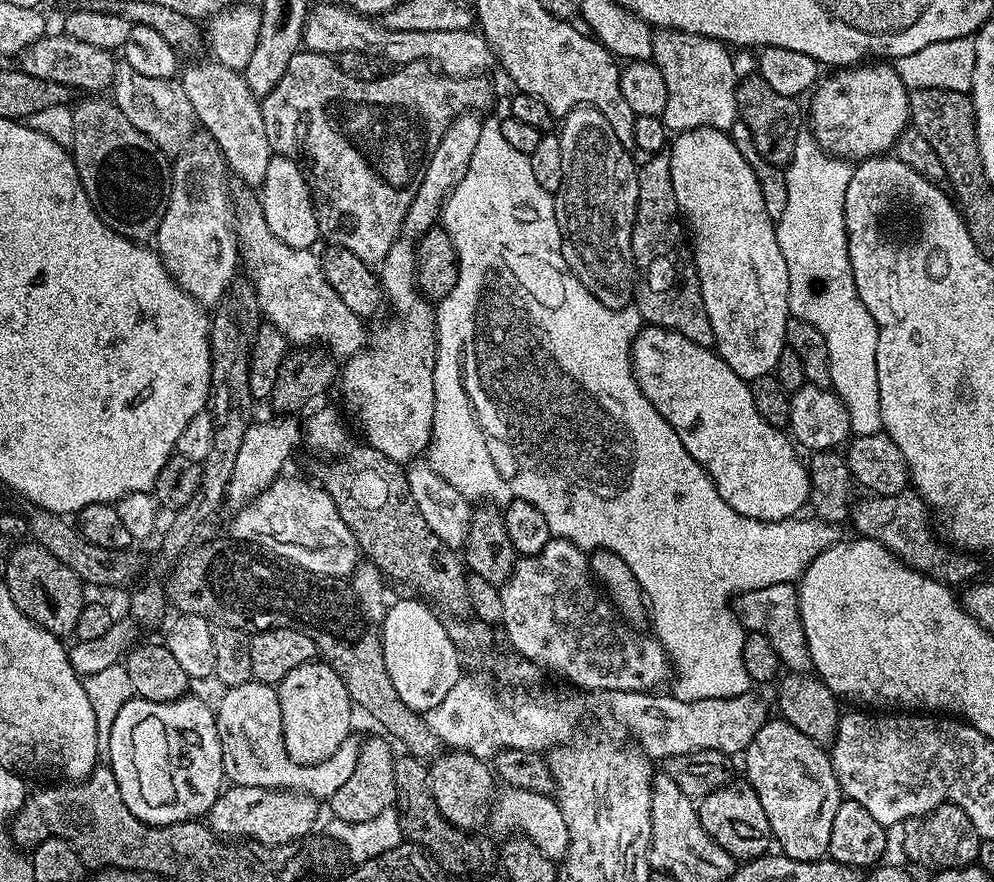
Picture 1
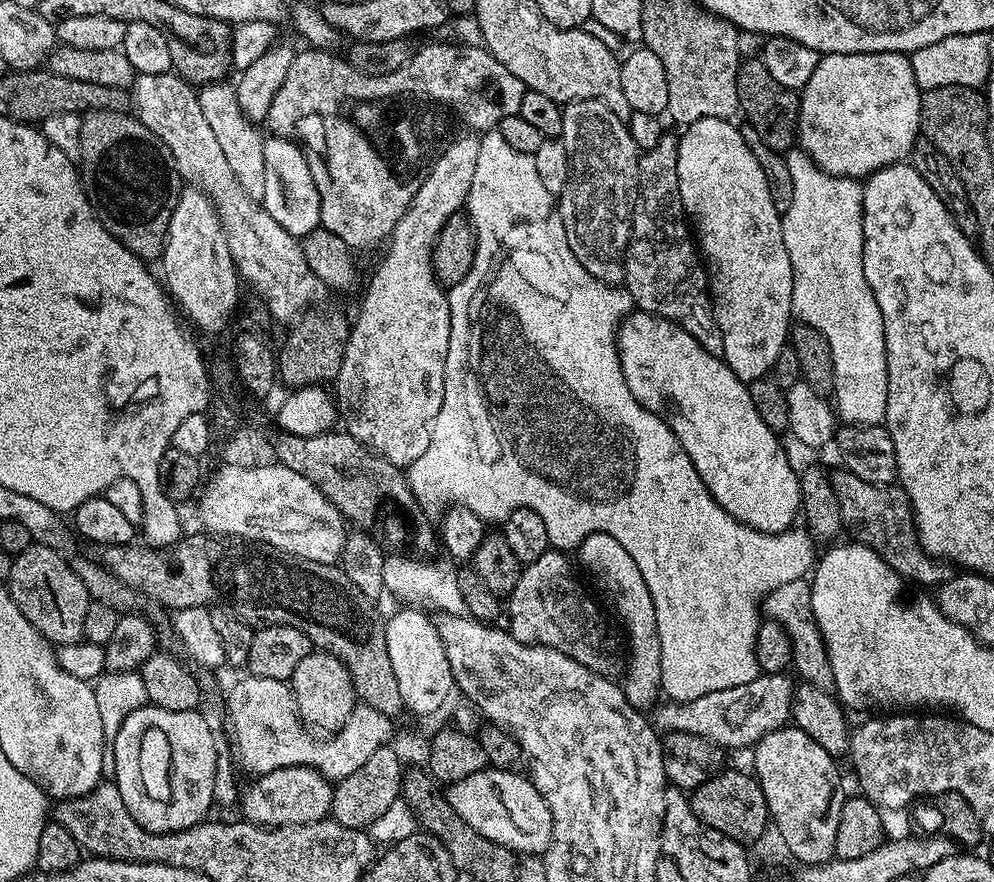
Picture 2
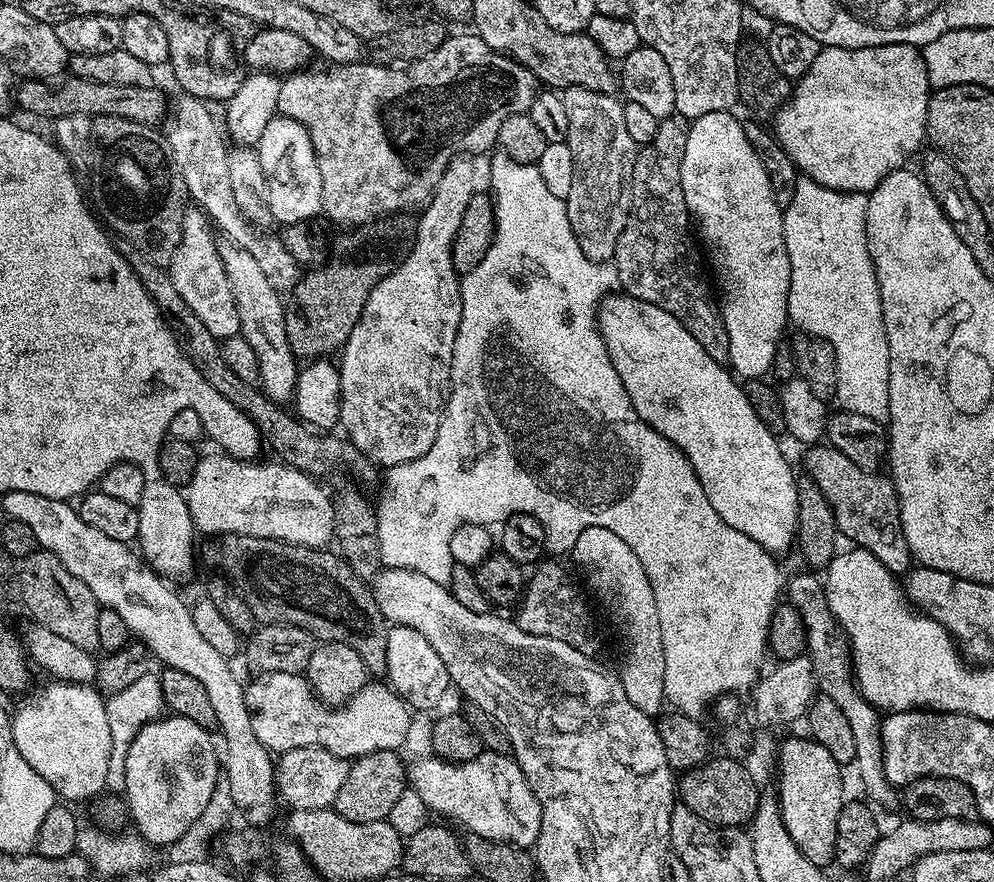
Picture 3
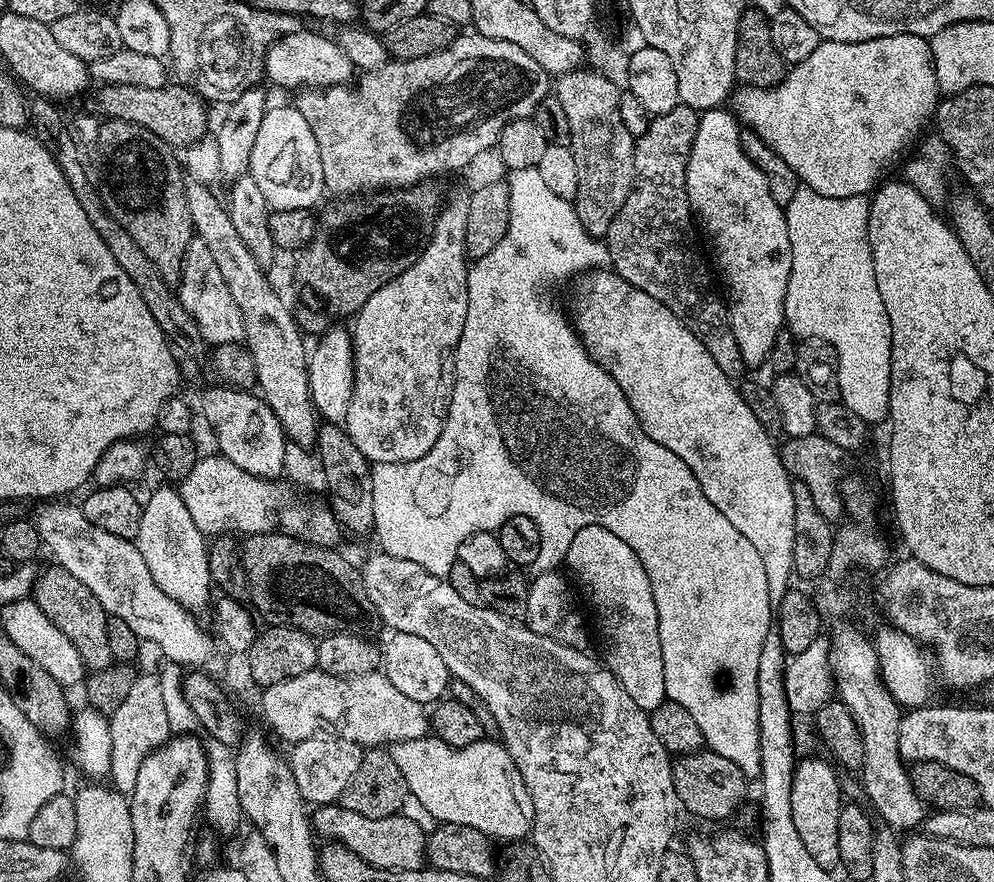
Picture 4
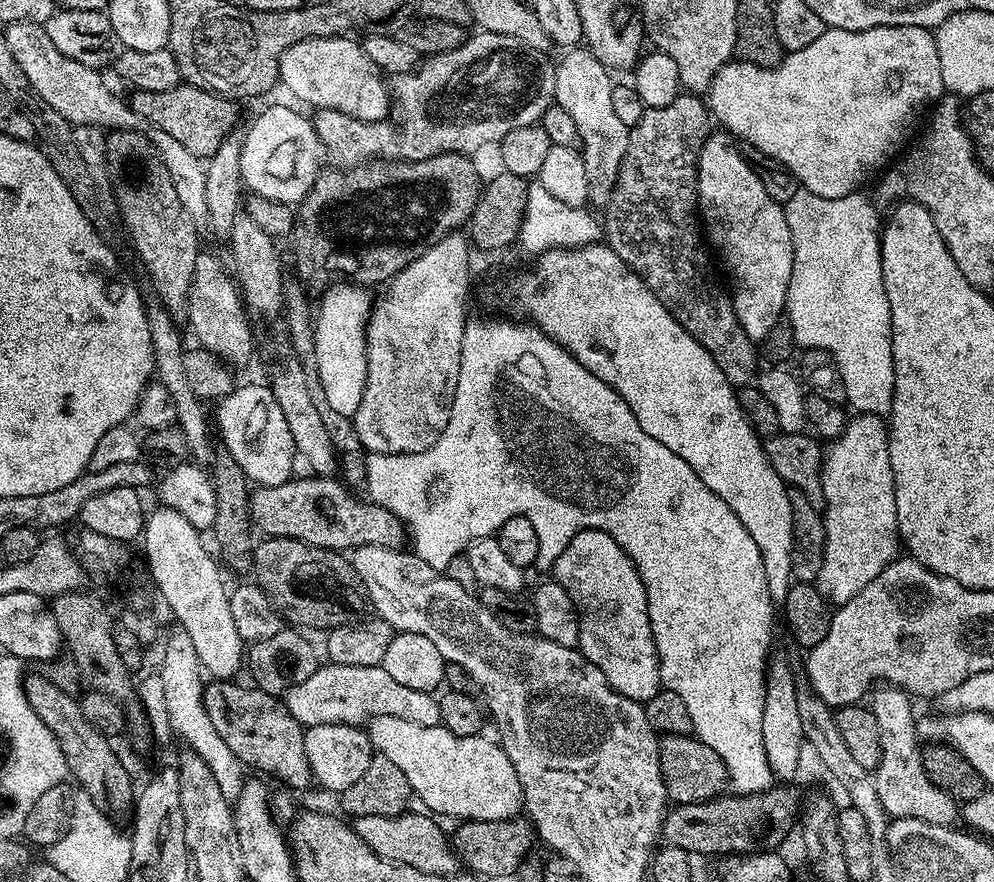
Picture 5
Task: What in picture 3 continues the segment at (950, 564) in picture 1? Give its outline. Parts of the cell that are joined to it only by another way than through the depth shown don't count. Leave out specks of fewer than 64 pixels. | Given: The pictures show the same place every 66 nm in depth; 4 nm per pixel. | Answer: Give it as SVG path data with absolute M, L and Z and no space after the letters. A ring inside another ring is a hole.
M824 442L809 447L805 452L808 453L804 456L803 471L811 480L818 482L818 490L826 494L826 502L830 502L834 510L837 533L843 539L845 536L852 540L848 542L855 547L865 548L874 554L874 558L878 558L886 570L894 574L907 573L914 561L906 542L906 534L902 534L900 503L891 479L887 475L880 476L876 472L867 472L854 466L854 462L850 462L842 450Z

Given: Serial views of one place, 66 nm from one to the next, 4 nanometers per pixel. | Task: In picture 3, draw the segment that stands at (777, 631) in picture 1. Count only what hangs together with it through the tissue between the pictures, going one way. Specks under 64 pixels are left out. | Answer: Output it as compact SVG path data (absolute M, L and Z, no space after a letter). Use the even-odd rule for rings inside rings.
M803 571L798 573L793 580L791 577L787 581L786 600L800 613L800 621L804 624L806 655L812 661L812 672L816 675L817 689L834 702L838 702L842 714L846 714L846 718L850 721L850 730L854 730L854 742L856 743L854 769L856 768L865 790L868 791L867 799L873 805L881 804L884 808L892 808L896 800L898 804L898 792L884 773L884 759L880 745L881 713L868 703L868 699L860 693L856 686L848 638L840 631L839 624L832 617L832 611L824 593L823 579L811 571Z

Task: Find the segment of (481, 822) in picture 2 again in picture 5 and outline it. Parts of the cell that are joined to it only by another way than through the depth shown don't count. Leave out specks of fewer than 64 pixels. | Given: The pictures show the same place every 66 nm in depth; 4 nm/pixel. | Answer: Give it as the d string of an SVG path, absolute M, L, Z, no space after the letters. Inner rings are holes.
M393 716L371 717L366 731L373 749L406 774L415 799L424 803L429 813L478 821L510 820L521 813L524 791L510 758L495 739L487 740L484 734L459 736L440 724L418 726L418 722Z

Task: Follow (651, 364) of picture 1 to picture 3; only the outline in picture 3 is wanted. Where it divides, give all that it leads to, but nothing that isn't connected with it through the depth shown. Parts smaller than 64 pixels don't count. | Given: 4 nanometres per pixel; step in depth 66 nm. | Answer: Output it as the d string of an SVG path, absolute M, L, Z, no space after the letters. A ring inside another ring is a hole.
M609 294L600 301L598 327L600 337L606 342L610 362L614 362L614 370L618 370L618 378L622 378L622 386L626 386L626 394L630 394L630 402L634 406L638 418L642 422L646 422L658 434L662 434L662 438L674 442L674 446L678 446L678 450L682 450L682 454L686 454L690 466L694 466L694 474L698 474L698 482L702 482L702 490L706 490L706 498L710 498L710 506L714 506L714 510L718 510L718 518L722 518L722 522L726 522L726 526L734 526L734 530L746 534L746 538L754 538L754 542L758 542L758 546L762 546L767 552L773 554L781 554L780 552L786 551L788 547L793 547L798 522L796 476L794 471L792 472L791 466L788 465L783 450L780 449L781 441L770 430L766 430L766 426L762 426L762 418L758 418L758 414L754 414L754 406L750 406L741 381L725 365L714 362L714 358L710 358L710 354L706 354L706 350L702 350L702 342L698 342L698 338L694 338L694 334L690 334L690 330L686 330L686 326L682 326L682 322L678 322L678 318L674 318L674 314L666 314L666 310L662 310L662 306L642 302L627 294L616 295Z

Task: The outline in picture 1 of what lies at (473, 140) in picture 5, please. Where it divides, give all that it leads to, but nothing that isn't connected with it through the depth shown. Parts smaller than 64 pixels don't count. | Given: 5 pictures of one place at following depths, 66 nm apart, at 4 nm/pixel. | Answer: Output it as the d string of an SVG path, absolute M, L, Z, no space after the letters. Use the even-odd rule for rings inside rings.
M307 50L296 52L294 58L290 58L290 66L286 66L286 74L282 74L282 78L274 86L274 90L270 90L270 94L266 94L260 100L260 109L262 110L262 122L266 122L266 138L270 138L273 153L277 156L287 156L289 160L302 161L302 168L312 189L312 203L316 206L316 221L320 227L321 237L325 241L328 239L329 245L350 250L350 254L356 254L358 258L362 258L362 262L366 262L369 266L379 265L380 261L386 258L390 246L394 246L394 242L399 240L402 235L404 219L410 210L410 202L414 198L414 194L418 194L418 186L422 186L426 166L430 162L442 134L450 126L450 122L459 113L471 110L480 114L483 113L483 108L491 106L496 92L492 89L488 78L484 74L463 78L445 76L443 72L433 70L427 63L421 62L397 67L389 76L381 74L370 80L359 80L350 78L350 74L343 72L339 63L331 55Z

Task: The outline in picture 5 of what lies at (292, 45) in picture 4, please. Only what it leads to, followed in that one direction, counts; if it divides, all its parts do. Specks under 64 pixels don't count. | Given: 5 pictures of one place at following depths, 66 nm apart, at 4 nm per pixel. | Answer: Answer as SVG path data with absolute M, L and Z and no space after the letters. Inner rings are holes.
M331 36L294 42L280 59L279 83L285 84L290 95L309 104L312 110L330 108L368 124L387 121L390 116L389 81L366 56L363 43L356 38Z

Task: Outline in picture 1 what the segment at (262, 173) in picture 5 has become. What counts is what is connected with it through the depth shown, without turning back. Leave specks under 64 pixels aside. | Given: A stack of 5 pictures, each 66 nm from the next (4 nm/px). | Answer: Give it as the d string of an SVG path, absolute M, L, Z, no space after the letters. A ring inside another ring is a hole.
M273 155L270 166L266 166L266 178L258 192L260 205L266 218L266 226L286 246L311 249L315 240L321 239L320 227L316 221L316 206L312 203L312 189L307 175L297 161L287 156Z

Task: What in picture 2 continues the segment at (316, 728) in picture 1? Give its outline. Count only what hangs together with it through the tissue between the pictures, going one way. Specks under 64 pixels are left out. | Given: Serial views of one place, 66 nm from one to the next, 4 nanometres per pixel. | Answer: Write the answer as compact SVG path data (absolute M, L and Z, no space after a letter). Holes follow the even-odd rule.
M313 650L306 658L302 658L302 662L298 662L298 667L294 670L290 687L301 720L313 729L321 728L324 734L339 732L345 722L351 720L352 711L358 707L350 670L346 670L342 661L329 652Z

